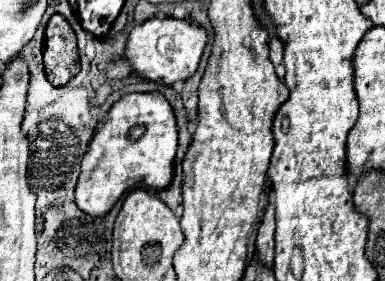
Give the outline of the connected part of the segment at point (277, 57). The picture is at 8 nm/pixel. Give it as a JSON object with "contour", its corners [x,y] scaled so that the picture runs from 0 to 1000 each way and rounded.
{"contour":[[[704,135],[699,171],[704,171],[704,221],[719,249],[719,270],[735,285],[735,263],[740,263],[740,242],[735,242],[735,149],[719,142],[719,135]]]}

